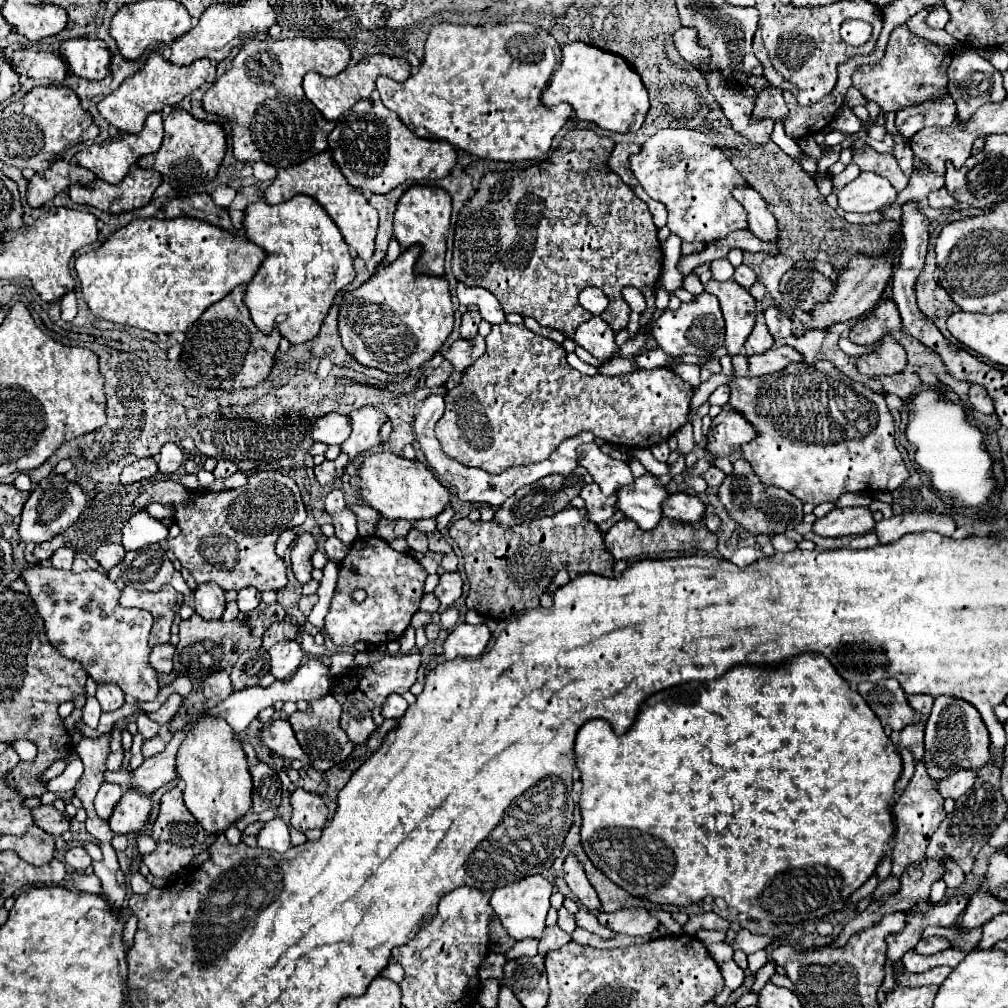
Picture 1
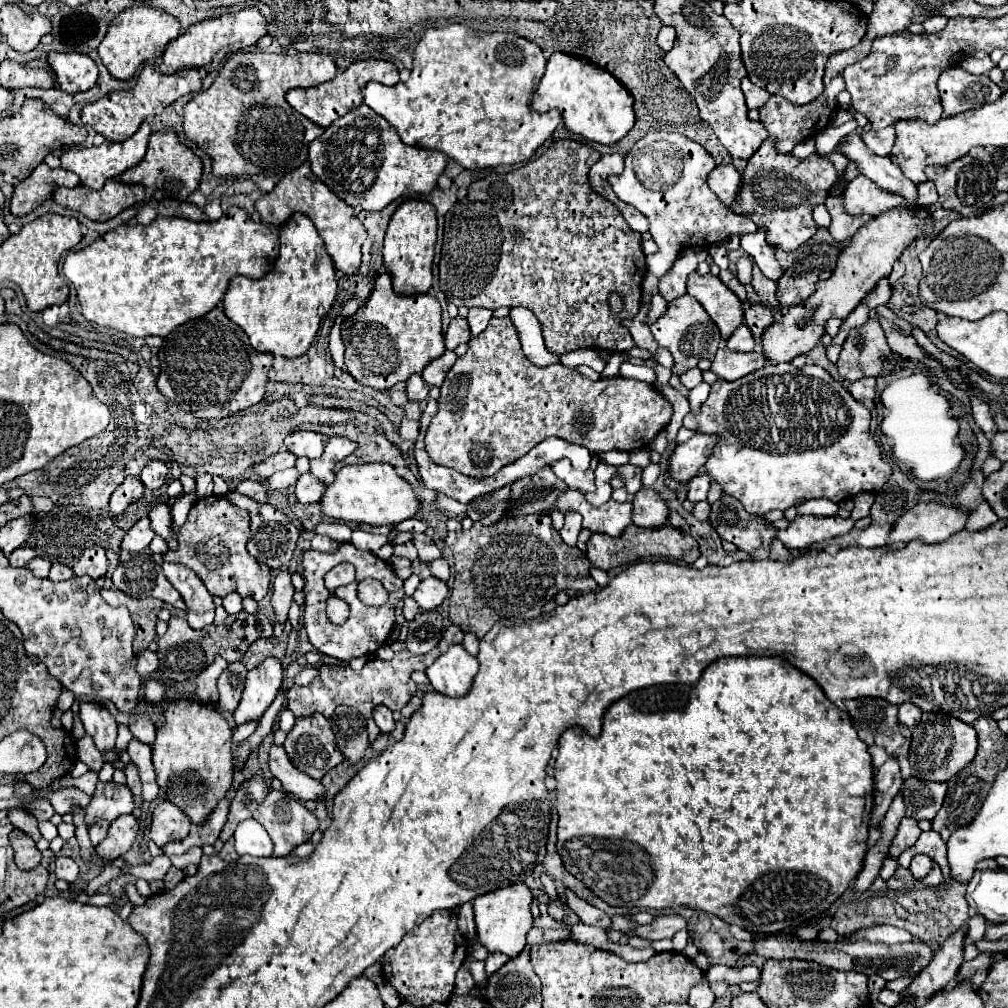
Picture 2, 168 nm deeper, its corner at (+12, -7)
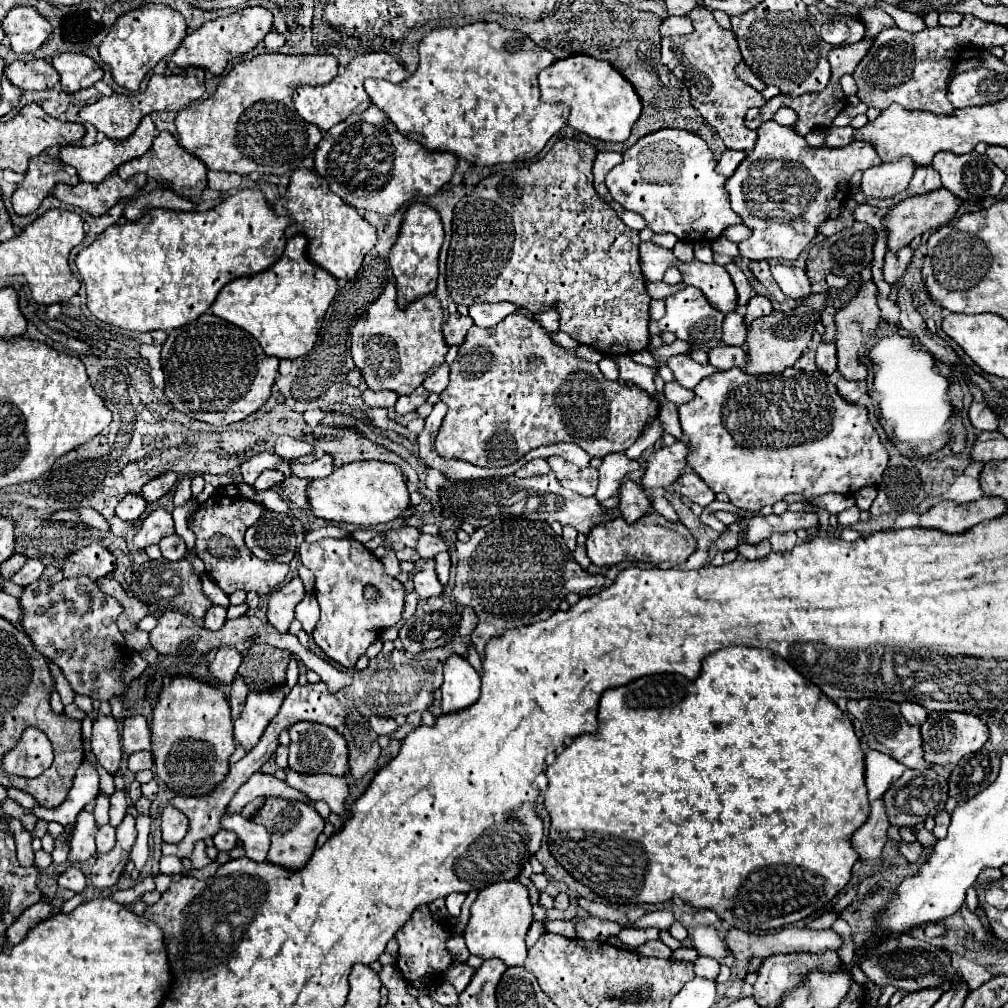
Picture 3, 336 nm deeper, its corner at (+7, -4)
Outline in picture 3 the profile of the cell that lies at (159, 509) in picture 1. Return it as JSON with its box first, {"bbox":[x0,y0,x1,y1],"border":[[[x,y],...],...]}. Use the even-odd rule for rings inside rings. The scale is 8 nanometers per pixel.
{"bbox":[204,606,226,630],"border":[[[212,606],[204,616],[204,626],[208,630],[220,630],[224,622],[226,622],[226,608],[222,606]]]}

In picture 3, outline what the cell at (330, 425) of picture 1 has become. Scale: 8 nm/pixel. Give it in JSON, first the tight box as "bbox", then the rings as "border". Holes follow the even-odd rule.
{"bbox":[272,436,314,462],"border":[[[280,436],[280,438],[276,440],[272,452],[274,452],[276,456],[280,456],[282,460],[290,462],[290,460],[296,460],[296,458],[302,458],[302,456],[312,454],[312,452],[314,452],[314,446],[310,446],[308,442],[290,438],[290,436]]]}

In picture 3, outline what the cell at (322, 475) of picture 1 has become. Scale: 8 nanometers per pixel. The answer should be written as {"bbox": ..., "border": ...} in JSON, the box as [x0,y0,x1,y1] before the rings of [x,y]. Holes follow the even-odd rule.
{"bbox":[282,476,308,508],"border":[[[288,476],[288,478],[282,482],[282,492],[284,492],[284,494],[288,496],[288,500],[294,502],[298,508],[308,508],[306,486],[308,486],[308,480],[300,480],[300,478]]]}

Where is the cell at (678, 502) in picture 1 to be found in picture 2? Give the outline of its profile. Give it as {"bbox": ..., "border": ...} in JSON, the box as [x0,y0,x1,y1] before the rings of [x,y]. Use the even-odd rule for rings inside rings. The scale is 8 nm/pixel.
{"bbox":[633,489,669,527],"border":[[[641,489],[633,499],[633,523],[639,527],[663,527],[669,521],[667,501],[653,489]]]}

